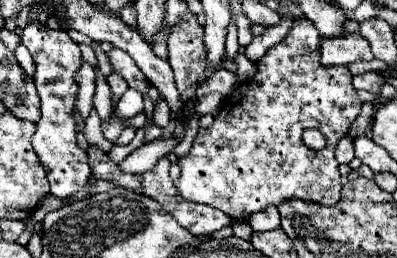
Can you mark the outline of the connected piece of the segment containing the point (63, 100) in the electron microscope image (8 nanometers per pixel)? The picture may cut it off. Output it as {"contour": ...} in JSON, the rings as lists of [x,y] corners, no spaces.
{"contour":[[[30,22],[22,32],[22,44],[34,58],[36,64],[36,90],[42,102],[42,118],[38,122],[50,122],[50,132],[34,134],[34,152],[44,164],[46,178],[50,182],[50,192],[58,198],[72,196],[90,178],[90,168],[86,162],[86,152],[76,142],[76,120],[72,116],[74,102],[78,96],[78,84],[74,82],[74,72],[82,66],[82,56],[78,44],[66,34],[66,30],[50,30],[46,24]]]}

